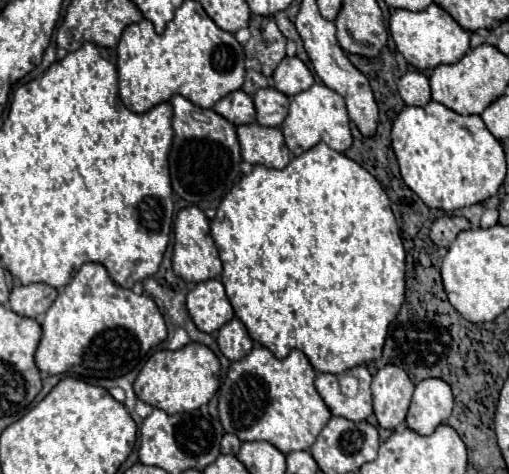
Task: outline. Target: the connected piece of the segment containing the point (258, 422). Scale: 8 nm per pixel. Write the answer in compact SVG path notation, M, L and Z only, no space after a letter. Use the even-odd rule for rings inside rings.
M254 346L248 356L232 362L224 386L218 390L218 414L224 432L238 436L240 442L266 440L282 454L308 450L332 416L314 388L314 378L316 372L300 350L278 360L268 348Z

